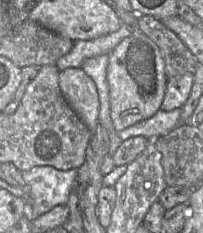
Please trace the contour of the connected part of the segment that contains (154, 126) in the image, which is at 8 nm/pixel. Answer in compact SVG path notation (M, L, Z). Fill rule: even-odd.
M177 108L172 111L164 111L159 109L152 117L140 121L132 126L125 128L122 131L115 131L111 117L105 117L103 124L108 130L109 141L117 137L120 141L135 136L143 136L149 140L165 135L179 125L182 108Z

